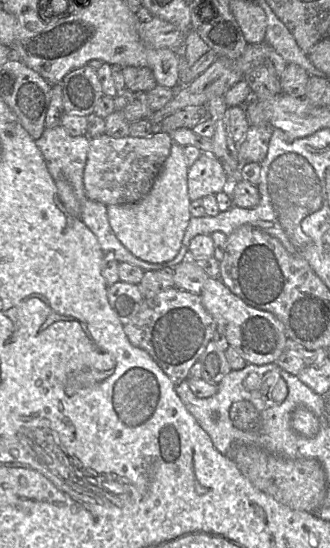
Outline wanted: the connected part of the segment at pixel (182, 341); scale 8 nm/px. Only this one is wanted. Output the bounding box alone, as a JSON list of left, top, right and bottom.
[123,287,217,386]

